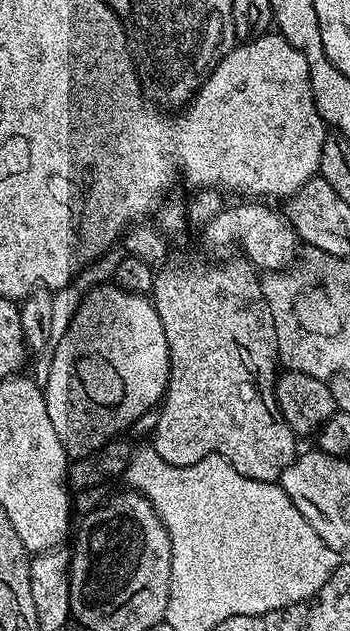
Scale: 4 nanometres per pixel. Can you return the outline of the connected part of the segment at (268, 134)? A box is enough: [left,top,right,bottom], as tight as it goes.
[184,31,328,199]

